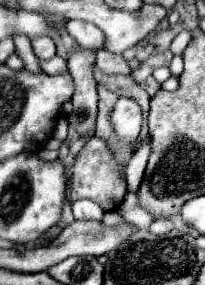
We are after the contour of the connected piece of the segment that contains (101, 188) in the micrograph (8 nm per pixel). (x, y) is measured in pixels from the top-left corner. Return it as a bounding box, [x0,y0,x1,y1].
[69,137,127,211]

